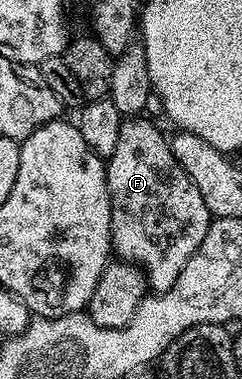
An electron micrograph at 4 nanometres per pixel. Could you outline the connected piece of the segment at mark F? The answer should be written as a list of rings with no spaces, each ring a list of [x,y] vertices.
[[[148,117],[125,118],[120,125],[118,146],[114,148],[112,155],[107,156],[106,170],[108,172],[108,196],[112,202],[112,250],[121,260],[134,262],[142,268],[144,274],[148,276],[149,288],[153,292],[159,293],[170,289],[170,285],[174,285],[174,281],[178,281],[178,273],[182,273],[186,261],[190,261],[190,257],[195,255],[197,249],[202,245],[202,241],[208,232],[208,226],[212,223],[214,216],[206,209],[206,201],[202,201],[202,193],[198,193],[198,185],[194,185],[194,181],[190,181],[186,169],[182,169],[182,165],[178,165],[178,161],[172,152],[171,142],[166,138],[166,135],[164,139],[163,133],[155,125],[156,123]]]

